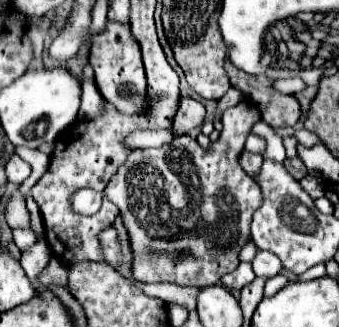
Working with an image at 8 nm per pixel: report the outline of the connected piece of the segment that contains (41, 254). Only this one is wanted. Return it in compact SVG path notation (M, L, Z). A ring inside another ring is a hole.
M38 241L34 243L28 251L22 253L22 269L26 271L32 287L34 287L34 293L40 295L40 291L44 291L46 287L42 287L42 283L38 281L38 275L42 273L42 269L48 265L50 261L50 249L48 249L48 243L46 241Z

